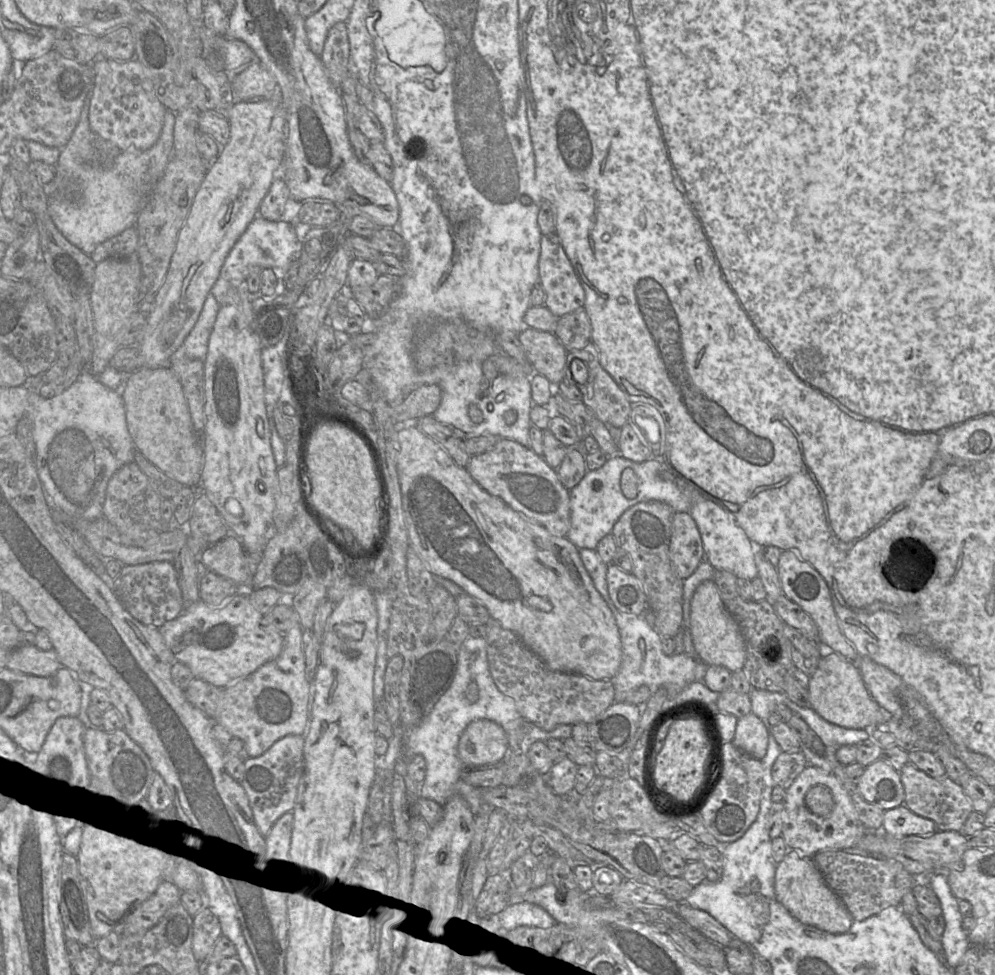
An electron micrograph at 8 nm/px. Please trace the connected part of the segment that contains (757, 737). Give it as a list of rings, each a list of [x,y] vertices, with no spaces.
[[[749,713],[737,721],[736,731],[732,743],[744,753],[761,760],[768,748],[768,732],[754,713]]]

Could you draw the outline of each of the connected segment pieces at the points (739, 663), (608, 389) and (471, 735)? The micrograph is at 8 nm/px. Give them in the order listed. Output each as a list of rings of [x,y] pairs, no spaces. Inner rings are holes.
[[[714,581],[702,582],[694,591],[690,607],[690,631],[696,657],[706,665],[722,666],[730,672],[742,670],[746,660],[743,635],[727,610]]]
[[[592,341],[580,350],[569,351],[565,362],[565,379],[577,387],[583,396],[582,402],[593,412],[595,417],[602,421],[607,427],[621,429],[628,421],[632,404],[627,400],[624,392],[620,389],[614,379],[605,371],[599,361],[599,352]],[[574,359],[582,360],[588,369],[588,379],[585,383],[579,383],[571,372],[571,363]]]
[[[491,720],[471,722],[458,742],[458,754],[466,767],[490,766],[504,761],[508,738],[504,729]]]

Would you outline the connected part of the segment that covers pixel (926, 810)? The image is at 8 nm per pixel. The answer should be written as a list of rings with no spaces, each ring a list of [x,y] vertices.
[[[908,762],[900,770],[905,791],[905,806],[913,813],[932,820],[938,831],[961,831],[971,812],[974,811],[970,799],[962,787],[949,777],[932,778]]]

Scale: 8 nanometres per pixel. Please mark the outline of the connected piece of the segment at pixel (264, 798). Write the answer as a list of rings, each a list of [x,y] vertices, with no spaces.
[[[286,735],[278,739],[262,755],[244,761],[244,773],[240,784],[245,791],[253,822],[265,838],[272,825],[283,814],[291,812],[297,795],[297,787],[304,770],[304,736]]]

